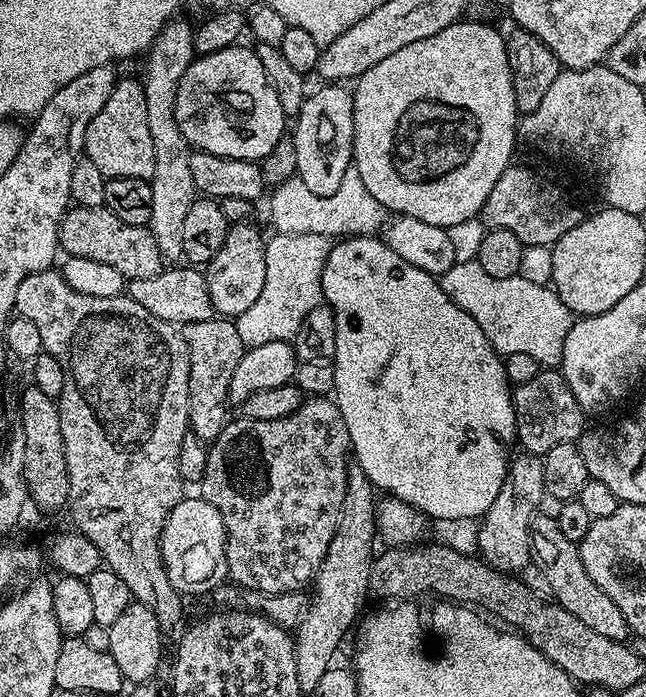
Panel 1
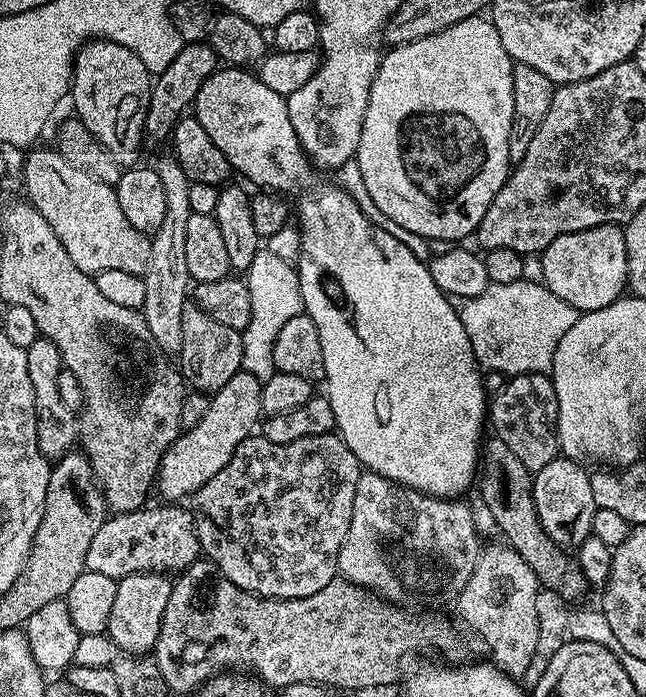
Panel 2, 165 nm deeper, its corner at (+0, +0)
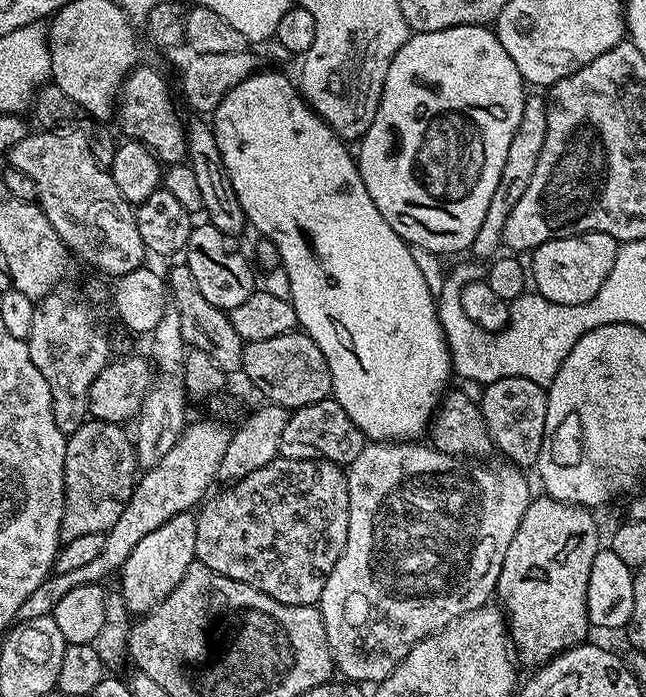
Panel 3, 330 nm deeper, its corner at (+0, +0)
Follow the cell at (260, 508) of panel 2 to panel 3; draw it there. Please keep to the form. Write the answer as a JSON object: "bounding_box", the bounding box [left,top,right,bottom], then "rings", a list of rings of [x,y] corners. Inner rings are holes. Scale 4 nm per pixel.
{"bounding_box":[194,398,366,606],"rings":[[[329,398],[322,402],[314,402],[310,406],[295,409],[288,417],[286,430],[282,430],[280,457],[266,462],[266,466],[262,466],[262,470],[254,470],[254,474],[246,474],[246,478],[225,487],[228,488],[225,492],[218,493],[216,497],[213,495],[199,505],[198,511],[195,513],[196,537],[194,538],[194,550],[196,551],[196,560],[226,578],[234,578],[246,586],[254,586],[254,590],[258,590],[283,604],[289,604],[290,606],[319,605],[322,586],[326,586],[326,578],[330,574],[330,570],[334,570],[334,562],[338,562],[338,558],[346,546],[346,534],[350,522],[348,477],[345,469],[343,467],[339,468],[336,464],[341,464],[341,466],[352,464],[354,458],[358,458],[358,454],[362,454],[365,443],[366,437],[358,430],[358,426],[354,426],[354,422],[350,422],[350,414],[346,414],[346,410],[342,410],[342,406],[337,400]]]}

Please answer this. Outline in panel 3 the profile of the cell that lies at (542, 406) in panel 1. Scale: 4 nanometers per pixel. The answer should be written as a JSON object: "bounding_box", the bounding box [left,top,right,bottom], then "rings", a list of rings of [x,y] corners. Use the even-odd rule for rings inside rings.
{"bounding_box":[479,378,548,470],"rings":[[[502,378],[487,385],[479,402],[480,413],[486,422],[492,443],[505,461],[521,470],[531,469],[538,462],[540,447],[546,430],[546,406],[548,393],[545,385],[530,382],[530,378]]]}

